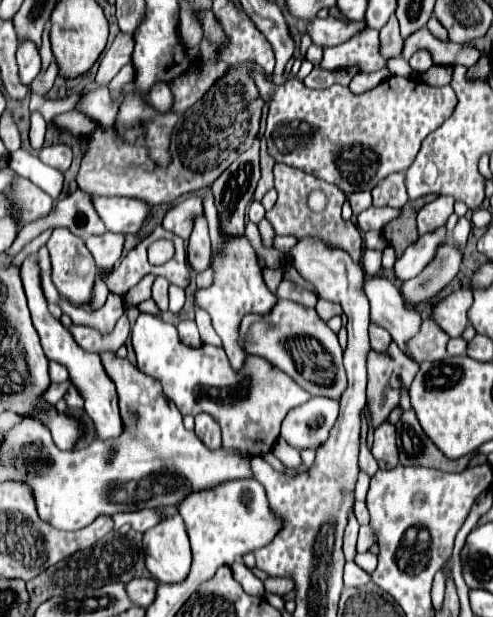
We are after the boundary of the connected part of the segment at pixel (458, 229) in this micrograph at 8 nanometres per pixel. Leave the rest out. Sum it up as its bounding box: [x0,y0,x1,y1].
[453,217,471,251]

